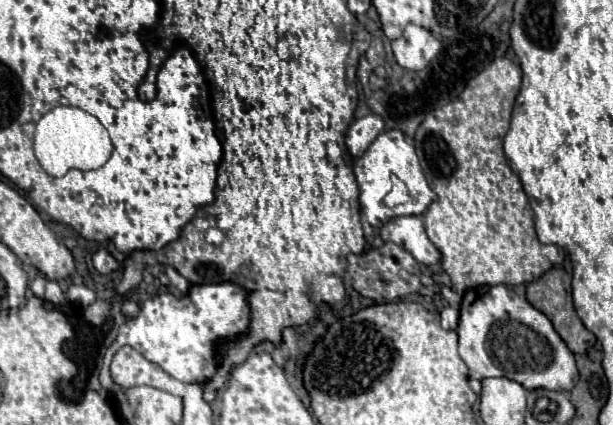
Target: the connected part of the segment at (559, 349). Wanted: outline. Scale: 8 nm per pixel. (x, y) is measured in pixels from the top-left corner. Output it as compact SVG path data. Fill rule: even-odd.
M482 286L464 294L458 322L460 356L470 370L470 378L510 378L526 390L548 388L570 392L578 378L574 354L552 328L552 322L514 290Z

